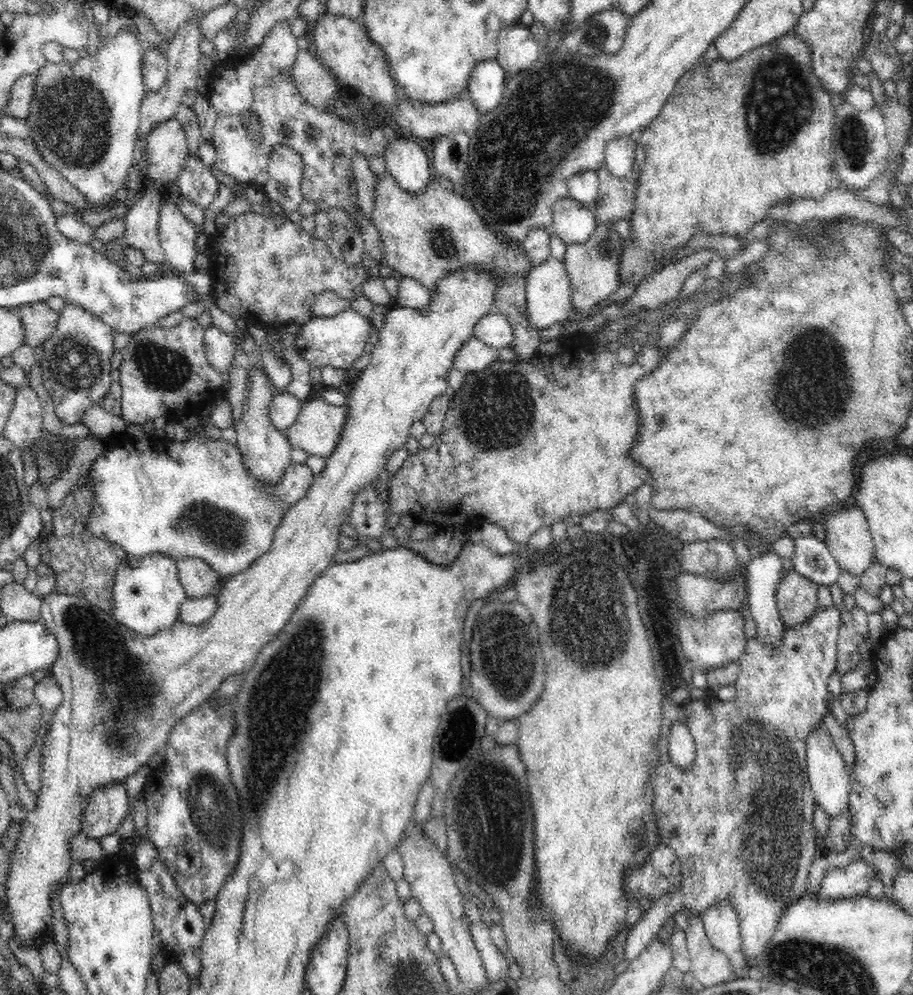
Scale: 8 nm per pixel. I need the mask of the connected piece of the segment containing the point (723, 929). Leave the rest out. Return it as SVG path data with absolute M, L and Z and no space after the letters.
M720 900L720 902L705 908L703 924L707 928L712 946L728 955L731 961L746 965L741 953L742 937L740 937L738 915L731 902Z

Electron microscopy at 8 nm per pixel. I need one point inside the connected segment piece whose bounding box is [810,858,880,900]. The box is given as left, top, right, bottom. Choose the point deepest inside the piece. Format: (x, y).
(853, 880)

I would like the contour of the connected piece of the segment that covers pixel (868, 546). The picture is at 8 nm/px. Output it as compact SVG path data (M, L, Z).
M854 503L826 516L825 543L841 570L852 576L862 576L875 559L875 546L866 515Z

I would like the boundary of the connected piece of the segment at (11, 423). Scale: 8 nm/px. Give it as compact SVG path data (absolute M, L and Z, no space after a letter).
M22 388L17 392L14 406L3 428L2 434L11 440L17 448L28 445L37 439L42 425L40 398L30 388Z

